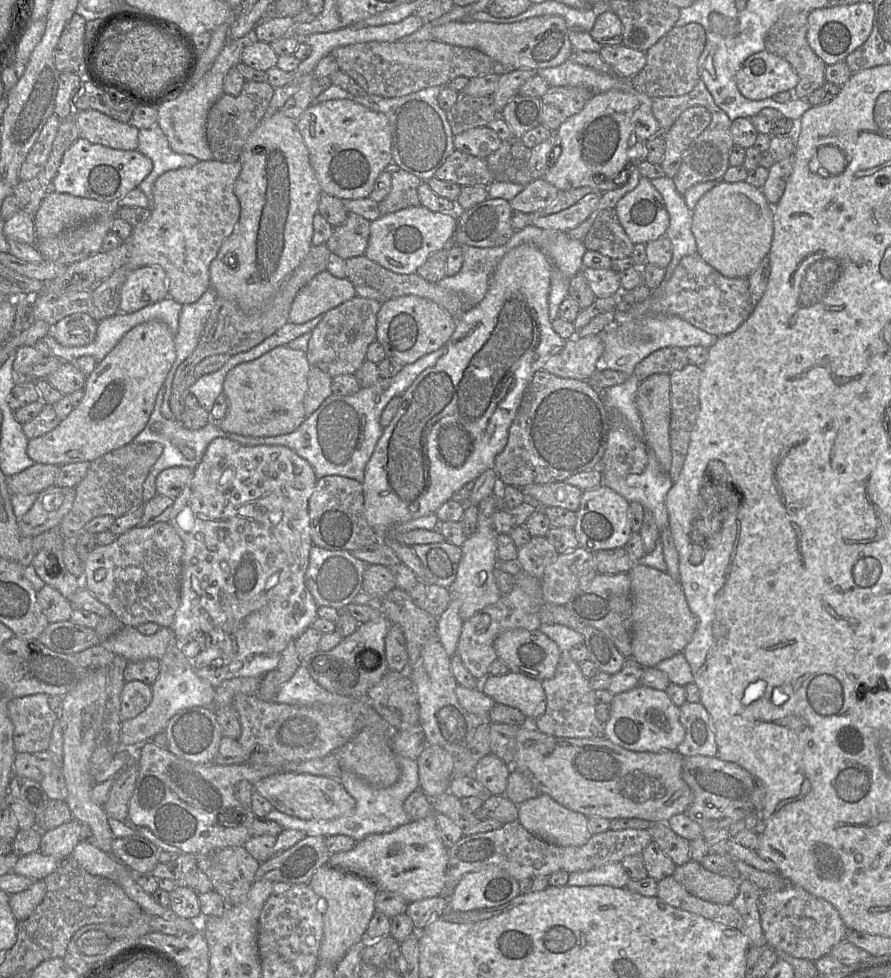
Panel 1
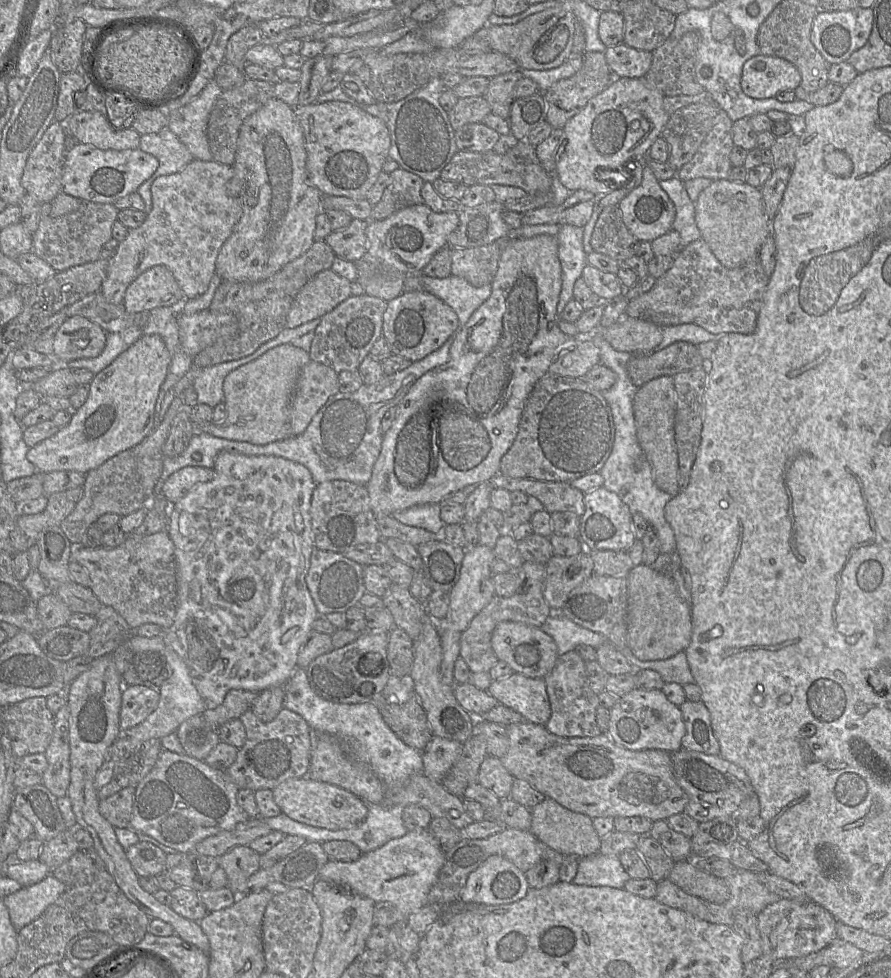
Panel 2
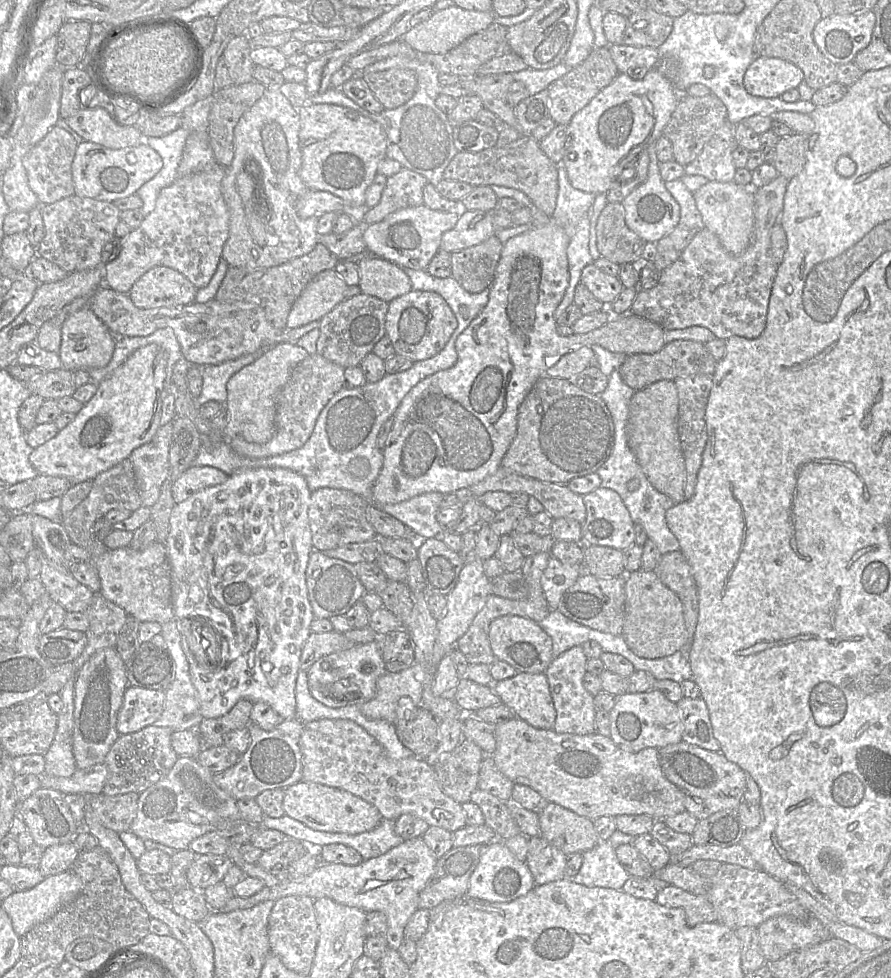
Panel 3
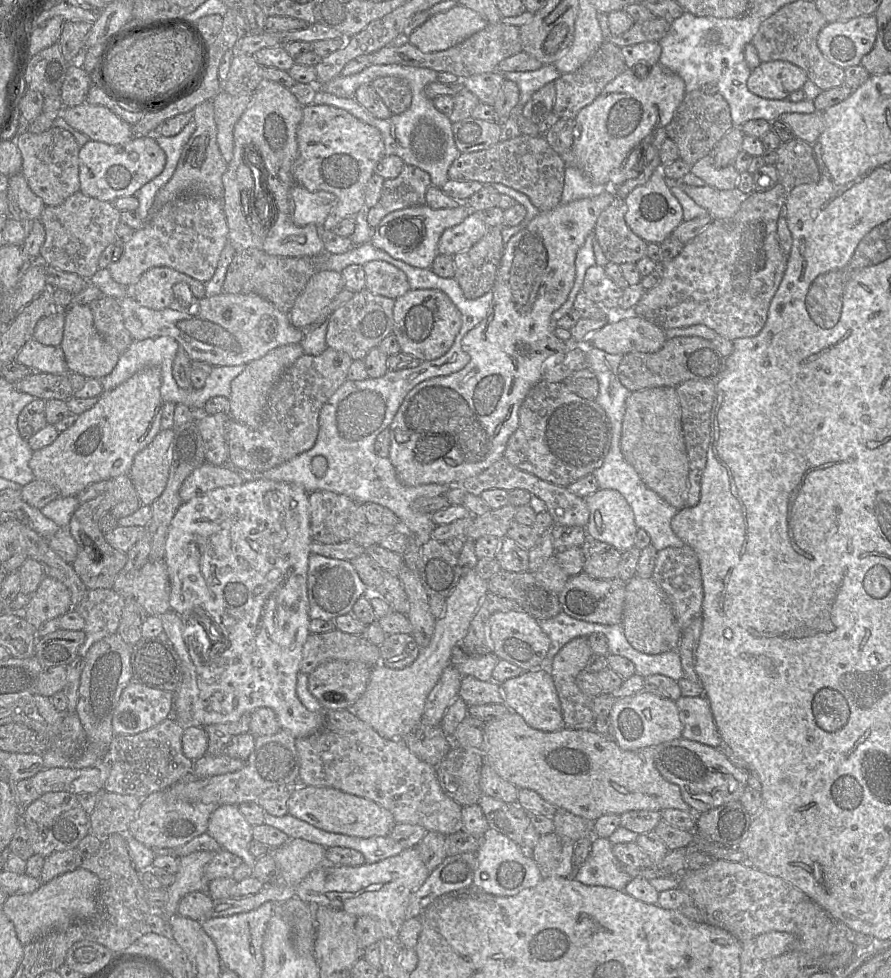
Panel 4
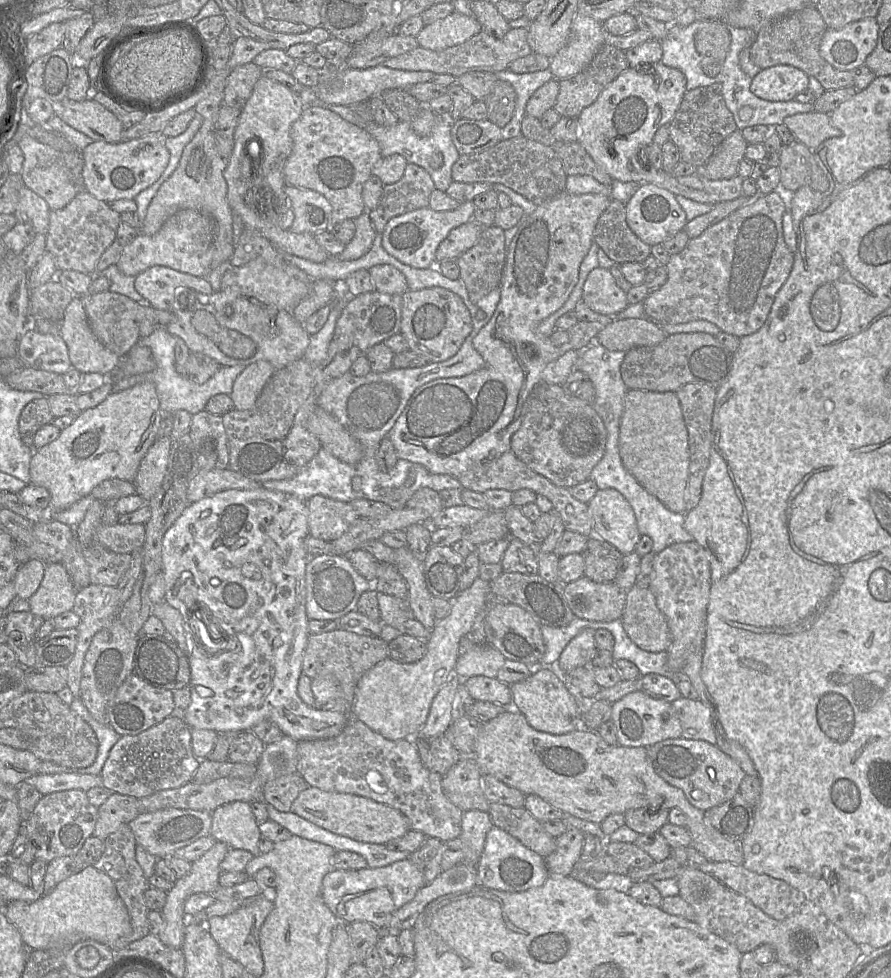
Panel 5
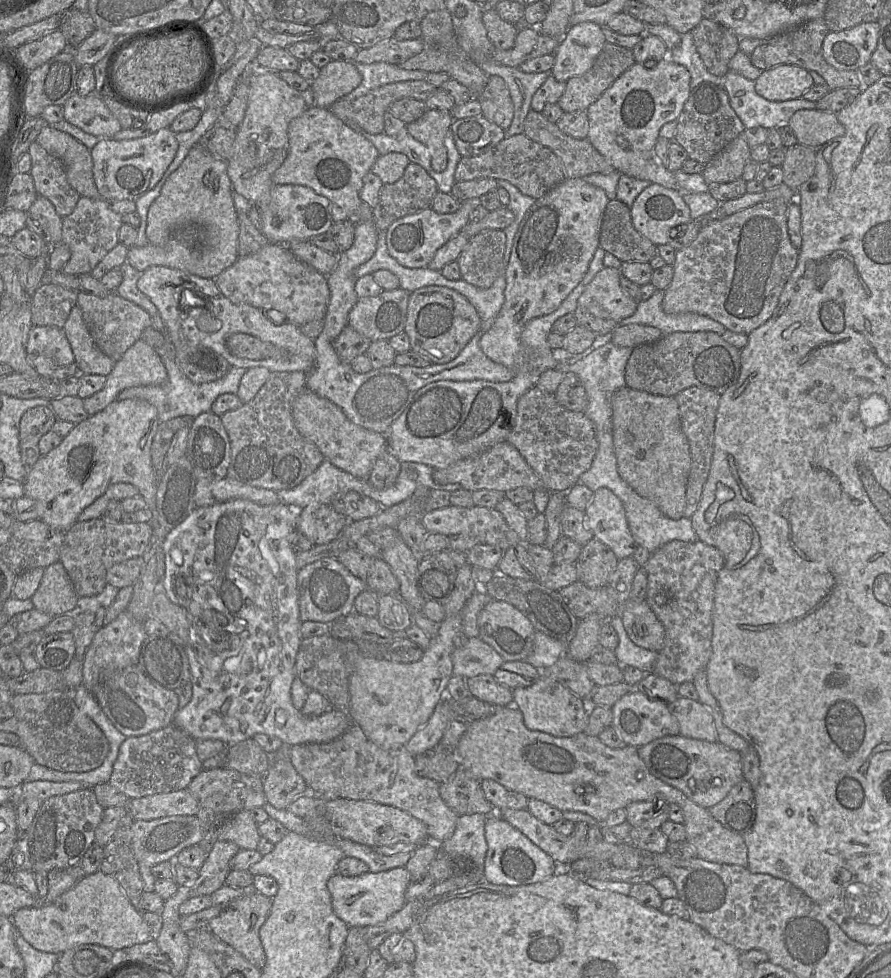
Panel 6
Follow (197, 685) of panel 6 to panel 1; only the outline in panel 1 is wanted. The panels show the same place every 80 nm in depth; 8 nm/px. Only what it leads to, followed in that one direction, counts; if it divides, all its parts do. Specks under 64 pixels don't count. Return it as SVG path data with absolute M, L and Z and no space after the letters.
M217 437L210 442L208 445L203 458L199 465L194 469L194 475L191 481L185 486L181 494L174 500L171 516L169 523L172 525L174 530L180 536L183 541L184 553L182 557L182 572L181 572L181 586L180 586L180 603L176 611L174 622L171 626L174 632L174 638L176 639L177 647L181 650L184 656L188 659L192 669L203 680L208 681L215 689L227 679L237 677L263 677L266 673L276 668L279 663L281 653L289 644L289 642L296 640L308 627L312 625L314 620L318 617L317 608L318 605L313 598L312 594L305 585L305 573L309 566L310 550L313 546L313 542L310 534L310 518L308 503L309 499L315 489L317 483L317 476L310 465L310 463L304 458L300 457L297 453L288 447L281 445L255 445L246 446L237 441L230 440L228 438Z

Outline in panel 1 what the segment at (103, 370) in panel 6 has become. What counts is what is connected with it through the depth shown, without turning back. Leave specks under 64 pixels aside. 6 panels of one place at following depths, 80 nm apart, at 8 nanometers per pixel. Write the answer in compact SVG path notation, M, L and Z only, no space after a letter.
M74 313L50 326L49 334L62 346L79 347L91 344L96 337L98 321L86 313Z

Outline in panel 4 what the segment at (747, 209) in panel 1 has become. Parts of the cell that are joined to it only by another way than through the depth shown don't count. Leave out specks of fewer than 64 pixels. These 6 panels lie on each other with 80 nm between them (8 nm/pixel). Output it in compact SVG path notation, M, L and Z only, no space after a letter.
M682 183L680 187L697 205L707 210L712 220L719 221L731 219L747 196L738 188L719 190L708 185L692 187Z

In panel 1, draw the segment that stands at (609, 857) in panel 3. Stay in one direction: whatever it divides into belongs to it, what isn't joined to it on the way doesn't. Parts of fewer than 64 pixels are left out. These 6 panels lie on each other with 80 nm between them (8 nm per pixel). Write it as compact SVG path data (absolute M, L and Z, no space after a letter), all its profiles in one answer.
M620 862L602 867L571 873L567 881L569 886L608 885L616 888L626 887L630 880Z

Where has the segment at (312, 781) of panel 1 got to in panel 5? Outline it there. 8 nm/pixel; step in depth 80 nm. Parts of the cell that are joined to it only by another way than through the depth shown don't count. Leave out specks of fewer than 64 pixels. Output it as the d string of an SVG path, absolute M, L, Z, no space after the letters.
M314 787L302 791L293 801L290 811L334 834L374 844L387 844L411 829L408 818L387 804L362 796L327 792Z

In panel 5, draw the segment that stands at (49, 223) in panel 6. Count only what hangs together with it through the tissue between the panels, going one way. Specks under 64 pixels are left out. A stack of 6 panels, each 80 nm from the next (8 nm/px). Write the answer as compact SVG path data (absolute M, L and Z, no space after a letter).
M27 186L20 190L17 209L14 213L19 222L30 224L35 233L46 235L50 211L47 202Z

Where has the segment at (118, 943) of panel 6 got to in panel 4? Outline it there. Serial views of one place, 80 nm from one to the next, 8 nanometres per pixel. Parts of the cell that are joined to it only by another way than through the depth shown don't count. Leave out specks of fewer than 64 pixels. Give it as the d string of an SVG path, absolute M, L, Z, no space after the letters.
M78 868L42 884L33 893L9 896L1 909L13 923L16 935L24 946L51 930L92 917L96 912L99 884L99 878L94 873Z

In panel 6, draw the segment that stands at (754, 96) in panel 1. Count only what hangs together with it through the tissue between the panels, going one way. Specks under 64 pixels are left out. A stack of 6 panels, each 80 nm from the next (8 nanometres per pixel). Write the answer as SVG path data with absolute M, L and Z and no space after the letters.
M779 65L763 71L755 81L755 91L769 101L801 98L814 86L809 71L795 65Z

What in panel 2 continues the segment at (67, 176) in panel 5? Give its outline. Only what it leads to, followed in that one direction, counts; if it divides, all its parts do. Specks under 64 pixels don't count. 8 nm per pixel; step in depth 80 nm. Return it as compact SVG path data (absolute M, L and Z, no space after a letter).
M53 121L47 128L39 142L30 152L22 174L21 184L26 193L40 203L50 203L58 194L62 193L62 174L66 154L71 144L76 144L64 128L63 123Z

